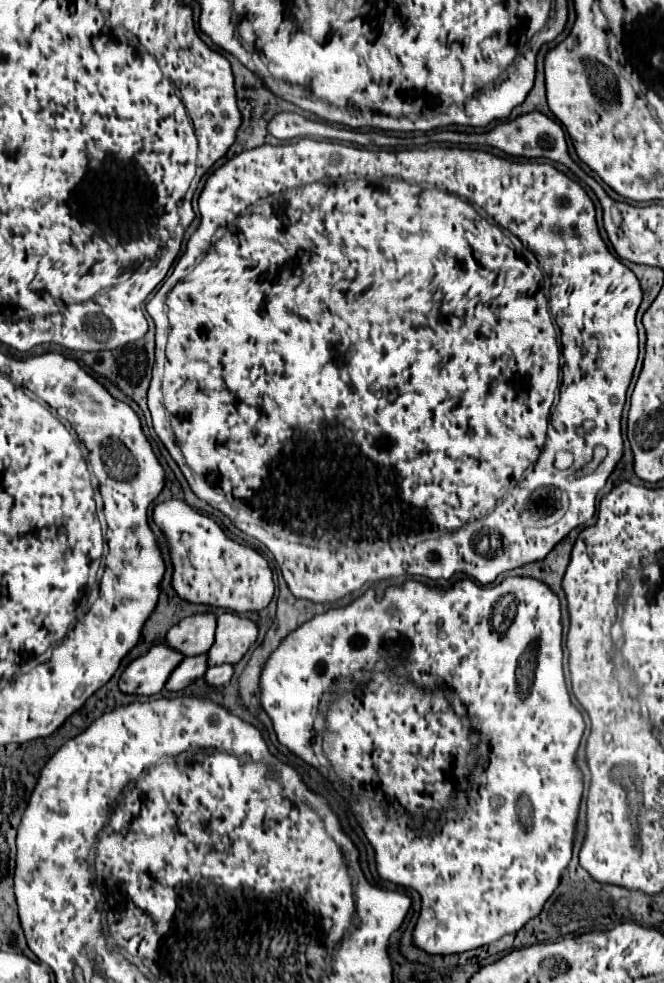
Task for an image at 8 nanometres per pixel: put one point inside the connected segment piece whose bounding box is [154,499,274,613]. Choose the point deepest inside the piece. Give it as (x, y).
(209, 568)

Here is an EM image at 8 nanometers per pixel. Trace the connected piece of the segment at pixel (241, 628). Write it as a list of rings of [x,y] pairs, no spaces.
[[[222,613],[218,617],[216,641],[208,651],[210,665],[238,663],[252,643],[258,639],[258,625],[252,619],[240,617],[238,613]]]

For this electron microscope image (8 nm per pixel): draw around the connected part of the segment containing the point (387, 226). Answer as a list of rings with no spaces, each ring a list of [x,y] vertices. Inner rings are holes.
[[[300,139],[300,141],[296,141],[296,143],[288,143],[288,145],[262,145],[262,147],[258,147],[258,149],[252,149],[252,151],[242,151],[242,153],[240,153],[240,155],[236,155],[236,157],[232,157],[232,159],[230,159],[230,161],[226,161],[226,163],[224,163],[224,165],[222,165],[222,167],[220,167],[220,169],[216,169],[216,171],[214,171],[214,173],[212,173],[212,175],[210,175],[210,177],[208,177],[208,181],[206,181],[206,185],[204,185],[204,189],[202,189],[202,193],[200,193],[200,199],[198,199],[198,205],[200,205],[200,215],[202,215],[202,219],[200,219],[200,225],[198,225],[198,231],[196,231],[196,233],[194,233],[194,235],[192,235],[192,237],[190,237],[190,241],[188,241],[188,242],[187,242],[187,245],[186,245],[186,251],[185,251],[185,253],[184,253],[184,254],[183,254],[183,255],[182,255],[182,256],[181,256],[181,257],[180,257],[180,258],[179,258],[179,260],[178,260],[178,261],[177,261],[177,263],[176,263],[176,264],[175,264],[175,266],[174,266],[174,270],[173,270],[173,273],[172,273],[172,275],[170,275],[170,277],[168,277],[168,279],[166,279],[166,281],[164,281],[164,283],[162,283],[162,287],[160,287],[160,289],[158,289],[158,293],[156,293],[156,294],[155,294],[155,295],[154,295],[154,297],[152,297],[152,299],[150,299],[150,301],[148,301],[148,305],[146,305],[146,309],[148,309],[148,313],[150,313],[150,317],[152,317],[152,319],[154,319],[154,325],[155,325],[155,350],[156,350],[156,351],[155,351],[155,358],[156,358],[156,359],[155,359],[155,363],[154,363],[154,371],[152,371],[152,383],[150,383],[150,389],[148,389],[148,409],[150,409],[150,413],[152,413],[152,423],[154,423],[154,431],[156,431],[156,435],[158,435],[158,437],[160,437],[160,441],[162,441],[162,443],[164,443],[164,447],[166,447],[166,449],[168,449],[168,453],[170,453],[170,455],[172,455],[172,459],[174,459],[174,461],[176,461],[176,463],[178,463],[178,467],[180,467],[180,471],[182,471],[182,473],[184,473],[184,477],[186,477],[186,481],[188,481],[188,485],[190,485],[190,489],[192,489],[192,491],[194,491],[194,493],[196,493],[196,495],[198,495],[198,497],[200,497],[200,499],[204,499],[204,501],[206,501],[206,503],[210,503],[210,505],[212,505],[212,507],[216,507],[216,509],[220,509],[220,511],[222,511],[222,513],[224,513],[224,515],[228,515],[228,517],[230,517],[230,521],[232,521],[232,523],[234,523],[234,525],[236,525],[236,527],[238,527],[238,529],[240,529],[240,531],[244,531],[244,533],[246,533],[246,535],[250,535],[250,537],[254,537],[254,539],[258,539],[258,541],[262,541],[262,543],[264,543],[264,545],[266,545],[266,547],[268,547],[268,549],[270,549],[270,551],[272,551],[272,555],[274,555],[274,559],[276,559],[276,563],[278,563],[278,567],[280,567],[280,571],[282,571],[282,575],[284,575],[284,579],[286,579],[286,583],[288,583],[288,587],[290,587],[290,591],[292,591],[292,593],[294,593],[294,595],[296,595],[296,597],[300,597],[300,599],[308,599],[308,601],[314,601],[314,603],[326,603],[326,601],[338,601],[338,599],[342,599],[342,597],[346,597],[346,595],[350,595],[350,593],[354,593],[354,591],[360,591],[360,589],[362,589],[362,585],[366,585],[366,583],[380,583],[380,581],[386,581],[386,579],[392,579],[392,577],[402,577],[402,575],[410,575],[410,577],[426,577],[426,579],[432,579],[432,581],[438,581],[438,579],[446,579],[446,581],[448,581],[448,579],[452,579],[452,577],[456,577],[456,575],[464,575],[464,577],[470,577],[470,579],[474,579],[474,581],[478,581],[478,583],[482,583],[482,585],[488,585],[488,583],[492,583],[492,581],[494,581],[494,579],[496,579],[496,577],[498,577],[498,575],[502,575],[502,573],[506,573],[506,571],[512,571],[512,569],[516,569],[516,567],[522,567],[522,565],[528,565],[528,563],[534,563],[534,561],[540,561],[540,559],[544,559],[544,557],[546,557],[546,555],[548,555],[548,553],[550,553],[550,551],[552,551],[552,547],[554,547],[554,545],[556,545],[556,543],[558,543],[558,541],[562,541],[562,539],[564,539],[564,537],[566,537],[566,535],[568,535],[568,533],[570,533],[570,531],[572,531],[572,529],[574,529],[574,527],[578,527],[578,525],[586,525],[586,523],[588,523],[588,521],[590,521],[590,519],[592,519],[592,517],[594,517],[594,501],[596,501],[596,495],[598,495],[598,491],[600,491],[600,489],[602,489],[602,487],[604,487],[604,483],[606,483],[606,479],[608,479],[608,477],[610,477],[610,473],[612,473],[612,471],[614,471],[614,467],[616,467],[616,463],[618,463],[618,461],[620,461],[620,459],[622,459],[622,455],[624,455],[624,439],[622,439],[622,431],[620,431],[620,419],[622,419],[622,409],[624,409],[624,399],[626,399],[626,389],[628,389],[628,385],[630,385],[630,379],[632,379],[632,377],[633,377],[633,371],[634,371],[634,367],[636,367],[636,359],[638,359],[638,329],[636,329],[636,323],[634,323],[634,319],[636,319],[636,311],[638,311],[638,307],[640,307],[640,303],[642,303],[642,289],[640,289],[640,283],[638,283],[638,277],[636,277],[636,275],[634,275],[634,273],[632,273],[632,271],[630,271],[630,269],[628,269],[628,267],[626,267],[626,265],[622,265],[622,263],[620,263],[620,261],[618,261],[618,259],[616,259],[616,257],[614,257],[614,255],[612,255],[612,253],[610,253],[610,251],[608,251],[608,247],[606,247],[606,243],[604,243],[604,241],[602,241],[602,237],[600,237],[600,233],[598,233],[598,225],[596,225],[596,217],[594,217],[594,203],[592,203],[592,199],[590,199],[590,197],[588,197],[588,195],[586,195],[586,191],[584,191],[584,189],[582,189],[582,187],[580,187],[580,185],[578,185],[578,183],[574,183],[574,181],[572,181],[572,179],[568,179],[568,177],[566,177],[566,175],[564,175],[564,173],[560,173],[560,171],[556,171],[556,169],[554,169],[554,167],[552,167],[552,165],[548,165],[548,163],[516,163],[516,161],[508,161],[508,159],[502,159],[502,157],[494,157],[494,155],[490,155],[490,153],[486,153],[486,151],[483,151],[483,150],[475,150],[475,149],[470,149],[470,148],[461,148],[461,147],[460,147],[460,148],[459,148],[459,147],[457,147],[457,146],[454,146],[454,147],[452,147],[452,148],[448,148],[448,147],[444,147],[444,146],[441,146],[441,145],[433,145],[433,146],[431,146],[431,147],[429,147],[429,148],[424,148],[424,147],[422,147],[422,148],[421,148],[421,147],[414,147],[414,148],[413,148],[413,149],[412,149],[412,150],[407,150],[407,149],[405,149],[405,150],[398,150],[398,151],[391,151],[391,150],[389,150],[389,151],[388,151],[388,150],[386,150],[386,149],[376,149],[376,150],[374,150],[374,149],[371,149],[371,148],[369,148],[369,149],[368,149],[368,148],[361,148],[361,147],[356,147],[356,146],[355,146],[355,145],[352,145],[352,144],[349,144],[349,145],[348,145],[348,144],[344,144],[344,143],[332,143],[332,141],[314,141],[314,139]],[[506,229],[508,229],[508,231],[510,231],[510,233],[514,233],[514,235],[516,235],[516,237],[518,237],[518,239],[520,239],[520,241],[522,241],[522,247],[524,247],[524,249],[530,249],[530,251],[532,251],[532,253],[534,253],[534,255],[536,255],[536,261],[530,261],[530,259],[528,259],[528,257],[526,257],[526,255],[524,255],[524,253],[522,253],[522,249],[520,249],[520,247],[516,247],[516,245],[514,245],[514,241],[512,241],[512,239],[510,239],[510,235],[508,235],[508,233],[506,233]],[[336,253],[346,253],[346,257],[342,257],[342,259],[320,259],[320,257],[338,257],[338,255],[336,255]],[[406,261],[412,261],[412,269],[424,269],[424,265],[420,265],[420,261],[428,261],[428,273],[408,273],[408,271],[406,271]],[[432,261],[444,261],[444,269],[440,269],[440,273],[432,273],[432,269],[436,269],[436,265],[432,265]],[[544,273],[546,273],[546,275],[548,275],[548,277],[550,277],[550,313],[552,313],[552,319],[554,319],[554,321],[556,321],[556,325],[558,325],[558,327],[560,327],[560,343],[561,343],[561,348],[562,348],[562,355],[563,355],[563,357],[564,357],[564,361],[566,361],[566,363],[564,363],[564,367],[562,367],[562,369],[561,369],[561,372],[562,372],[562,383],[560,383],[560,386],[559,386],[559,388],[560,388],[560,401],[558,401],[558,403],[556,403],[556,405],[554,405],[554,407],[552,407],[552,401],[554,401],[554,395],[556,395],[556,389],[558,389],[558,347],[556,347],[556,331],[554,331],[554,325],[552,325],[552,319],[550,319],[550,317],[548,317],[548,313],[546,313],[546,303],[544,303],[544,293],[542,293],[542,285],[540,285],[540,277],[544,277]],[[248,285],[250,285],[250,301],[240,301],[240,297],[248,297]],[[586,423],[592,423],[592,433],[588,433],[588,437],[580,437],[580,429],[582,429],[582,427],[584,427],[584,425],[586,425]],[[543,445],[544,445],[544,449],[550,449],[550,451],[556,451],[556,453],[558,453],[558,451],[564,451],[564,449],[568,449],[568,451],[572,451],[572,455],[574,455],[574,459],[576,459],[576,463],[574,463],[574,465],[572,465],[572,469],[570,469],[570,483],[568,483],[568,499],[570,499],[570,507],[568,507],[568,511],[566,511],[566,513],[564,513],[564,517],[562,517],[562,519],[560,519],[560,521],[556,521],[556,523],[554,523],[554,525],[550,525],[550,527],[526,527],[526,525],[524,525],[524,523],[522,523],[522,521],[520,521],[520,513],[522,513],[522,503],[524,503],[524,499],[526,499],[526,497],[528,497],[528,495],[530,495],[530,493],[532,493],[532,485],[524,485],[524,483],[518,483],[518,481],[520,481],[520,477],[522,477],[522,473],[524,473],[524,471],[526,471],[526,469],[528,469],[528,467],[530,467],[530,465],[532,465],[532,463],[536,463],[536,465],[534,465],[534,471],[532,471],[532,473],[534,473],[534,477],[540,477],[540,487],[548,487],[548,475],[556,475],[556,487],[560,487],[560,489],[564,489],[564,485],[566,485],[566,481],[568,481],[568,471],[558,471],[558,469],[556,469],[556,465],[554,465],[554,461],[546,461],[546,459],[538,459],[538,457],[539,457],[539,455],[540,455],[540,453],[541,453],[541,450],[542,450],[542,448],[543,448]],[[596,445],[604,445],[604,447],[606,447],[606,449],[608,449],[608,455],[606,455],[606,459],[604,459],[604,461],[602,461],[602,463],[600,463],[600,465],[598,465],[598,467],[596,467],[596,471],[592,471],[592,473],[590,473],[590,479],[588,479],[588,475],[586,475],[586,477],[578,477],[578,475],[576,475],[576,473],[578,473],[578,471],[580,471],[580,469],[582,469],[582,467],[584,467],[584,465],[586,465],[586,463],[590,463],[590,461],[592,461],[592,449],[594,449],[594,447],[596,447]],[[344,549],[376,549],[376,551],[344,551]]]

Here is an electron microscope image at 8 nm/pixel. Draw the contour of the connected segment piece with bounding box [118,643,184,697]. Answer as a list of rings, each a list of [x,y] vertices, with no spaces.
[[[154,645],[146,655],[134,659],[120,677],[120,691],[152,697],[160,693],[176,663],[184,659],[184,653],[168,649],[168,645]]]

